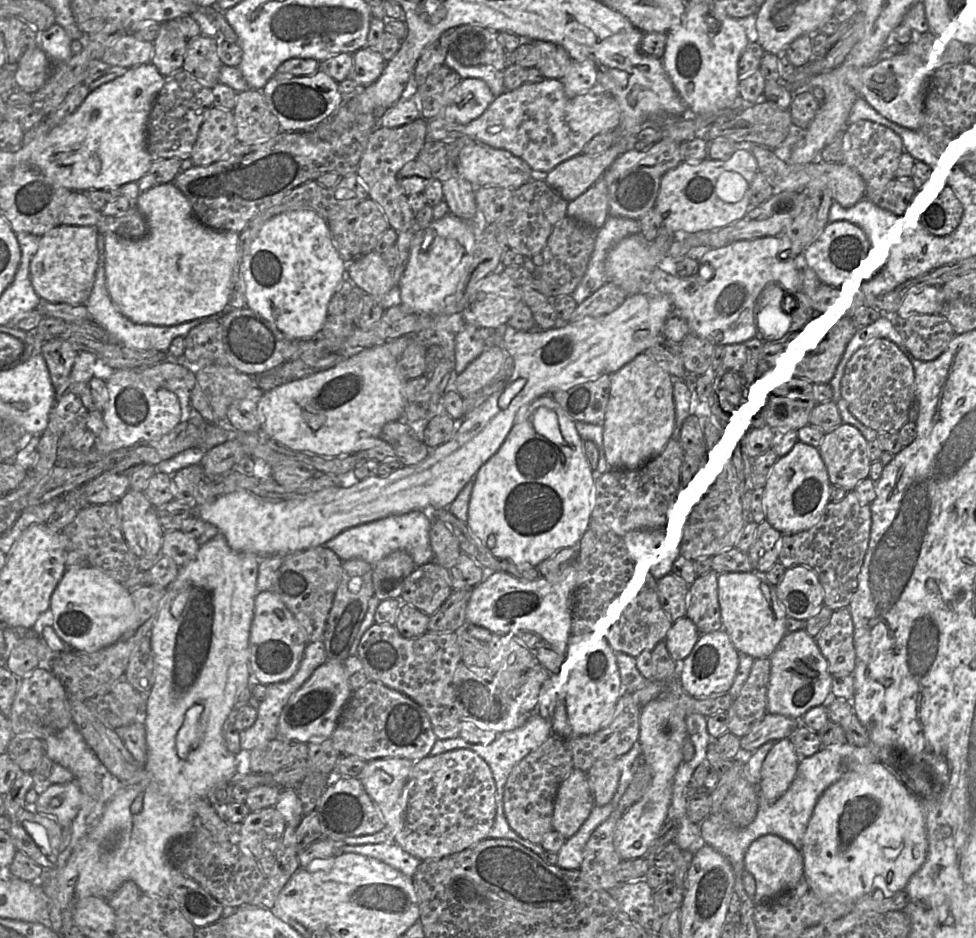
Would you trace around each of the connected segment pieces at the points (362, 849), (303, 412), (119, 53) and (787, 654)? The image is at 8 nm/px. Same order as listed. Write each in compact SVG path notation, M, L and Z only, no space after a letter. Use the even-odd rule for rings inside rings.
M344 842L339 844L340 856L345 853L354 853L375 858L412 878L420 860L404 851L398 844L383 842L377 844L349 845Z
M385 344L364 348L330 369L286 381L264 392L258 403L261 432L294 451L331 457L357 454L377 444L386 423L403 419L408 403L404 389L406 381L398 370L398 359Z
M126 33L105 50L101 60L110 67L132 68L149 63L152 54L153 42L138 39L133 33Z
M804 629L786 632L770 655L769 660L770 676L766 701L767 713L800 719L809 709L823 705L824 700L830 693L830 676L827 673L825 661L816 646L815 638L810 637Z

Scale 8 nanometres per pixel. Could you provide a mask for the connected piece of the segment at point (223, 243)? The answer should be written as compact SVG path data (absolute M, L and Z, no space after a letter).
M174 182L156 184L141 192L132 204L145 218L146 236L126 239L114 232L104 234L105 280L109 295L117 305L114 315L124 321L124 316L129 313L129 319L135 321L137 327L148 327L178 325L225 312L229 308L240 234L232 230L214 230L202 224L195 217L189 199Z

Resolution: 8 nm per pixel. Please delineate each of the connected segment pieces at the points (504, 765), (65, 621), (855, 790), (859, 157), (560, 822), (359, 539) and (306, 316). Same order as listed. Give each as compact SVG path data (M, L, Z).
M533 710L531 712L524 712L524 716L522 717L521 722L514 728L510 730L506 730L500 733L497 733L496 738L489 744L473 744L465 741L464 739L460 737L456 737L453 739L444 739L439 740L435 742L434 746L431 749L430 756L436 756L448 751L452 751L455 749L468 749L476 754L478 754L488 765L488 767L491 770L493 780L495 783L495 817L492 824L492 827L490 828L488 832L488 838L494 838L494 839L511 839L526 848L532 850L536 854L542 854L545 849L538 843L533 843L529 840L525 840L519 835L517 835L508 825L507 820L504 815L504 809L503 809L503 792L504 792L504 785L507 781L507 778L512 770L512 768L520 761L522 760L526 755L528 755L530 752L535 750L545 739L547 739L549 736L558 736L558 735L549 735L549 722L546 719L543 719L539 714Z
M95 567L67 568L50 599L53 629L72 649L96 652L116 642L136 621L131 590Z
M883 764L859 766L829 786L819 797L803 837L801 853L804 879L816 895L842 896L846 901L856 901L876 889L885 894L904 891L928 853L920 800Z
M861 120L848 126L843 132L843 165L855 170L866 185L865 198L874 196L895 179L895 172L905 151L901 138L889 128L880 124Z
M581 769L571 770L557 790L552 829L570 838L588 818L594 805L587 773Z
M421 510L391 515L369 523L349 528L324 544L342 561L362 559L375 565L381 559L395 551L404 551L411 556L416 567L434 560L430 530L432 522Z
M292 210L269 219L252 242L243 262L243 279L248 307L295 339L316 337L328 316L328 304L347 275L347 264L334 247L325 219L312 210Z

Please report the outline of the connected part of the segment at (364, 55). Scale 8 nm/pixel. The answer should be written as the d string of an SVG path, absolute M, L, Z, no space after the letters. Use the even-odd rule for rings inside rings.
M365 46L353 53L353 67L348 78L354 80L359 89L367 87L381 76L386 62L379 51Z

